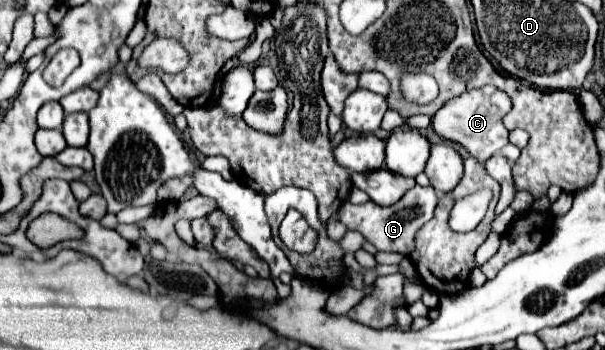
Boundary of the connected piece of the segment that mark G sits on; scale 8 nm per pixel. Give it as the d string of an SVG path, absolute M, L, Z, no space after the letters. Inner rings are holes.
M416 185L392 207L380 207L372 201L364 203L364 205L352 205L346 201L340 207L340 221L348 229L362 233L366 237L366 241L372 243L378 251L394 251L394 253L408 255L414 249L414 235L426 221L432 219L436 203L438 203L438 197L436 197L436 191L432 185L428 185L428 187Z

